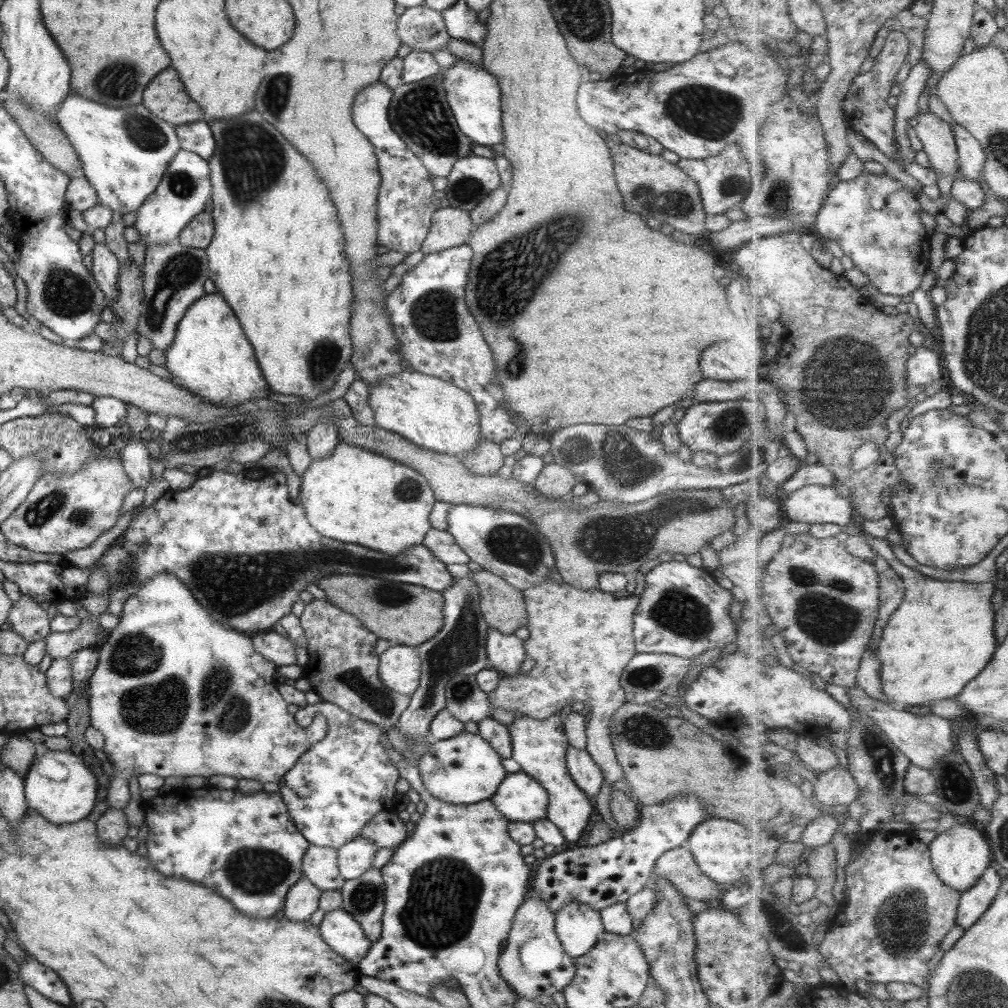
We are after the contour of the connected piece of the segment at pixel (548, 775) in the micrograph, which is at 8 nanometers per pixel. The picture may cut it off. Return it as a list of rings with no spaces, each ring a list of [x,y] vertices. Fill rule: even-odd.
[[[559,711],[541,720],[529,718],[517,712],[513,723],[506,727],[511,740],[510,757],[519,764],[521,772],[528,774],[546,790],[548,803],[545,818],[559,829],[567,845],[571,846],[583,834],[585,826],[589,823],[591,804],[588,796],[577,788],[566,769],[564,752],[569,743],[565,739],[561,723]]]

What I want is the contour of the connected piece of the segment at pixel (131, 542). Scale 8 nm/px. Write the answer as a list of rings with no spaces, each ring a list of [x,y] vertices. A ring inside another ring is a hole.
[[[259,467],[243,469],[240,473],[238,472],[235,474],[229,474],[227,471],[213,471],[209,476],[197,479],[196,482],[187,490],[166,491],[160,498],[147,506],[147,508],[138,510],[135,515],[131,516],[128,524],[125,525],[126,530],[119,536],[120,544],[111,543],[94,564],[93,568],[95,569],[105,569],[108,574],[107,580],[110,580],[110,586],[108,588],[108,612],[118,617],[125,599],[131,598],[131,594],[135,594],[135,590],[137,590],[145,580],[149,582],[149,578],[154,574],[165,571],[167,573],[174,574],[179,582],[183,582],[183,586],[189,590],[191,596],[207,611],[207,614],[209,614],[213,620],[216,620],[221,624],[221,626],[247,635],[254,634],[249,636],[253,650],[261,654],[261,656],[269,660],[269,662],[280,667],[287,664],[296,664],[296,656],[294,646],[291,645],[291,640],[283,634],[275,633],[275,631],[272,630],[273,624],[291,610],[291,605],[295,600],[297,600],[297,598],[299,598],[299,593],[305,590],[309,583],[316,585],[317,580],[321,580],[321,578],[329,576],[330,574],[361,574],[366,577],[377,577],[393,583],[423,586],[425,589],[430,589],[435,593],[441,593],[443,590],[451,587],[451,583],[453,583],[454,578],[451,577],[445,569],[445,564],[440,560],[437,560],[421,543],[410,546],[409,548],[402,550],[399,554],[391,556],[363,548],[359,545],[331,540],[330,538],[327,538],[313,530],[306,520],[302,506],[297,503],[291,503],[291,500],[287,497],[288,493],[285,476],[275,468],[264,469]],[[121,569],[127,569],[132,576],[132,578],[129,578],[127,583],[123,583],[123,581],[121,581]]]

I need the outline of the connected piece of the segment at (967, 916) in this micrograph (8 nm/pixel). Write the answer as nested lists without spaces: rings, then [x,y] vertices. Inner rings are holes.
[[[989,867],[979,882],[961,895],[957,926],[961,926],[963,932],[977,925],[980,918],[988,912],[1000,892],[1002,881],[999,872]]]

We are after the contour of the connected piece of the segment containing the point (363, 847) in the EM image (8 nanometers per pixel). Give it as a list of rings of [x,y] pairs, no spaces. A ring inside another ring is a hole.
[[[355,837],[336,849],[338,869],[344,880],[357,878],[373,862],[378,846],[365,837]]]

